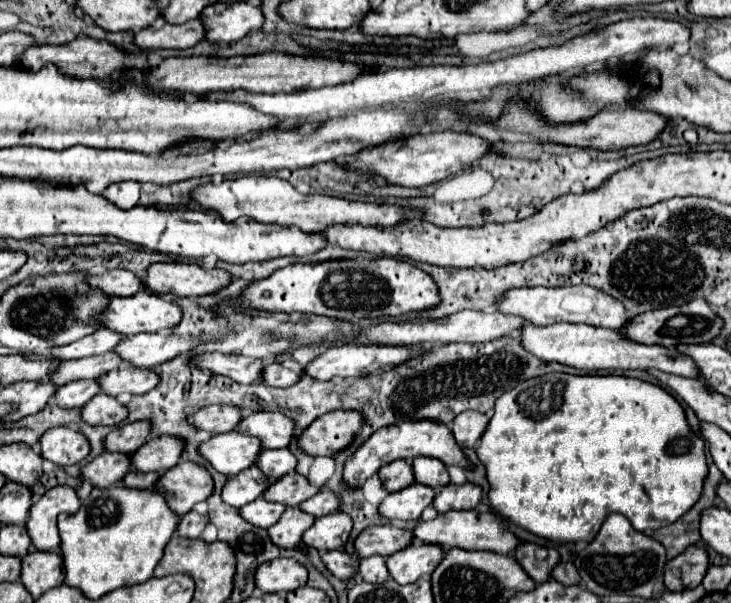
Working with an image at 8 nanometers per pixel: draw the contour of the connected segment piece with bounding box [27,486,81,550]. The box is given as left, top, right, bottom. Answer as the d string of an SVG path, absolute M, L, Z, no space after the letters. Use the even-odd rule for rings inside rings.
M55 486L43 494L39 502L33 504L29 512L27 532L37 550L57 550L61 544L57 530L59 514L73 514L81 506L77 492L69 486Z

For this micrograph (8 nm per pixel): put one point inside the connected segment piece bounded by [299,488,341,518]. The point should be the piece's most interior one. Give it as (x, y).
(325, 502)

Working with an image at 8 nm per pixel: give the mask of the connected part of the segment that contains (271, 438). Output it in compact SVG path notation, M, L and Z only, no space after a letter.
M255 412L239 422L237 432L259 436L263 448L287 448L293 440L295 422L281 412Z

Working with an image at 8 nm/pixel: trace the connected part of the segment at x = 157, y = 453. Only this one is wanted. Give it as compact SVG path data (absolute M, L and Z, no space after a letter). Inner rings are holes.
M151 436L133 456L133 468L141 472L167 472L173 468L185 450L185 440L177 436Z

